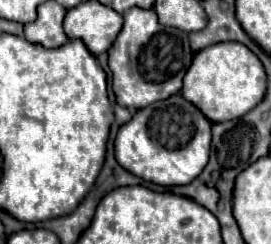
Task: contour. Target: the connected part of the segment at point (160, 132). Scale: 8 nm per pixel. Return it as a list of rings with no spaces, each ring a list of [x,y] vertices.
[[[181,94],[137,110],[115,138],[117,162],[131,174],[163,186],[181,186],[195,180],[209,160],[209,148],[211,122]]]

